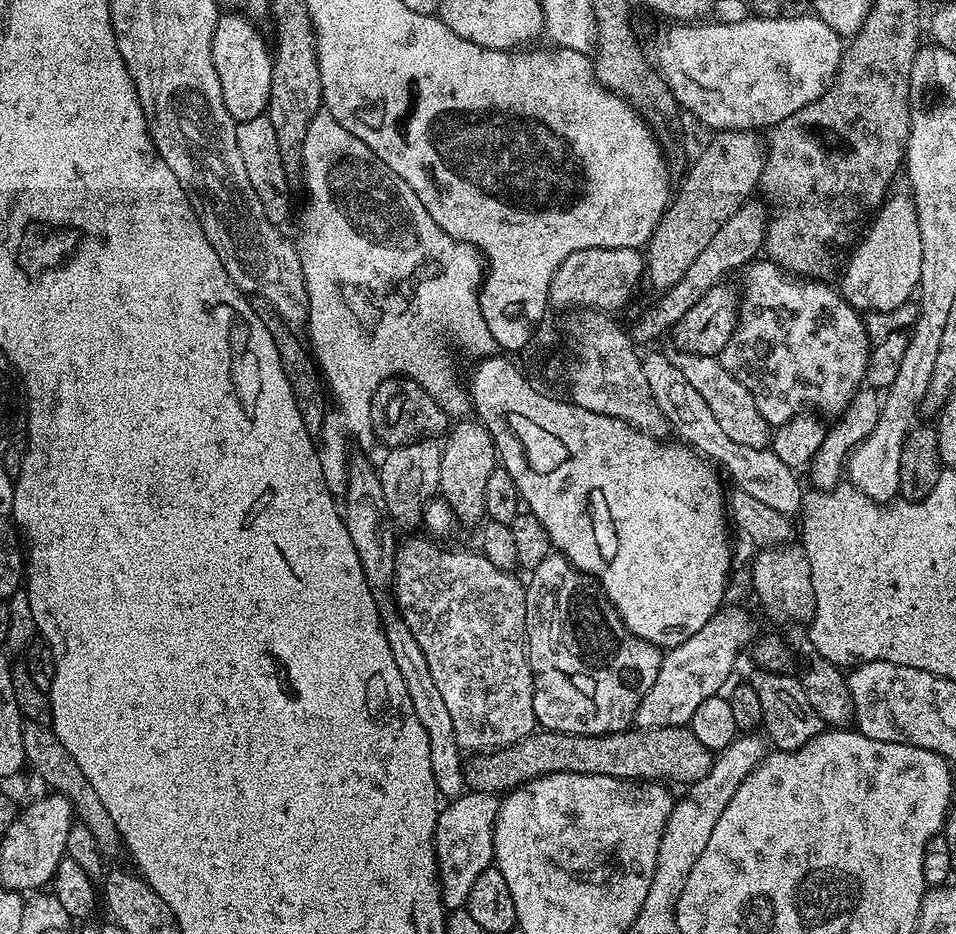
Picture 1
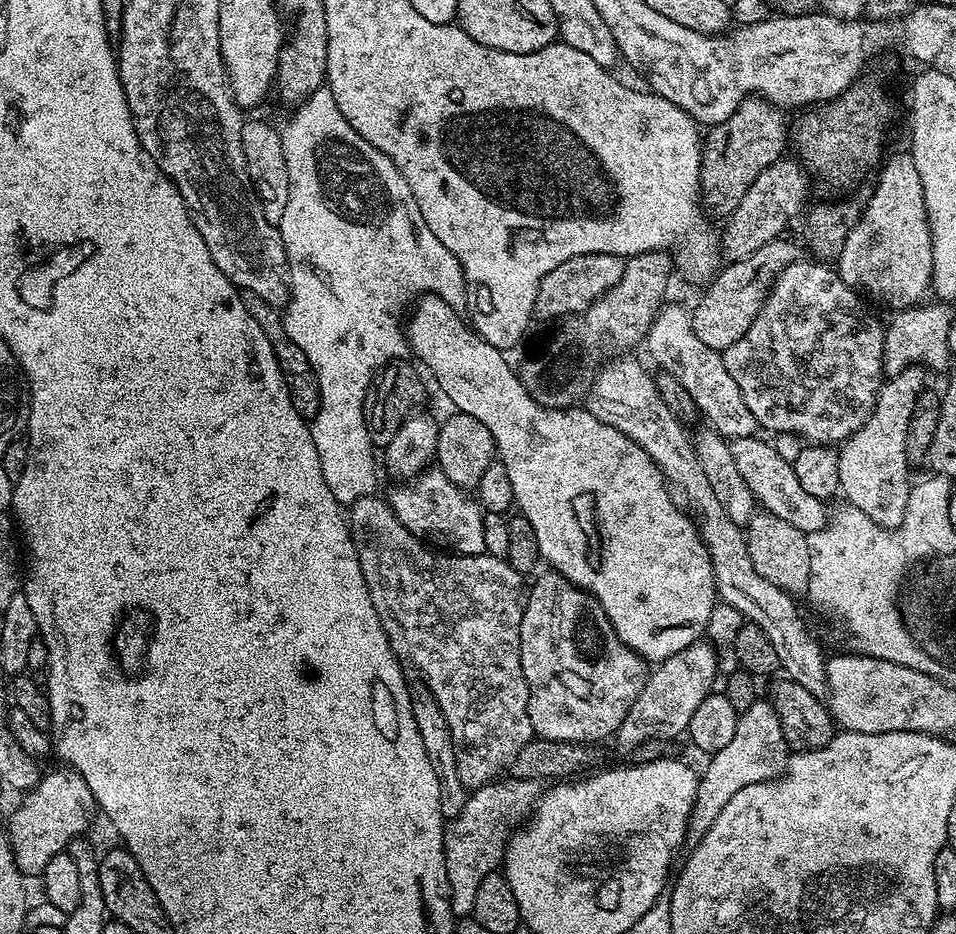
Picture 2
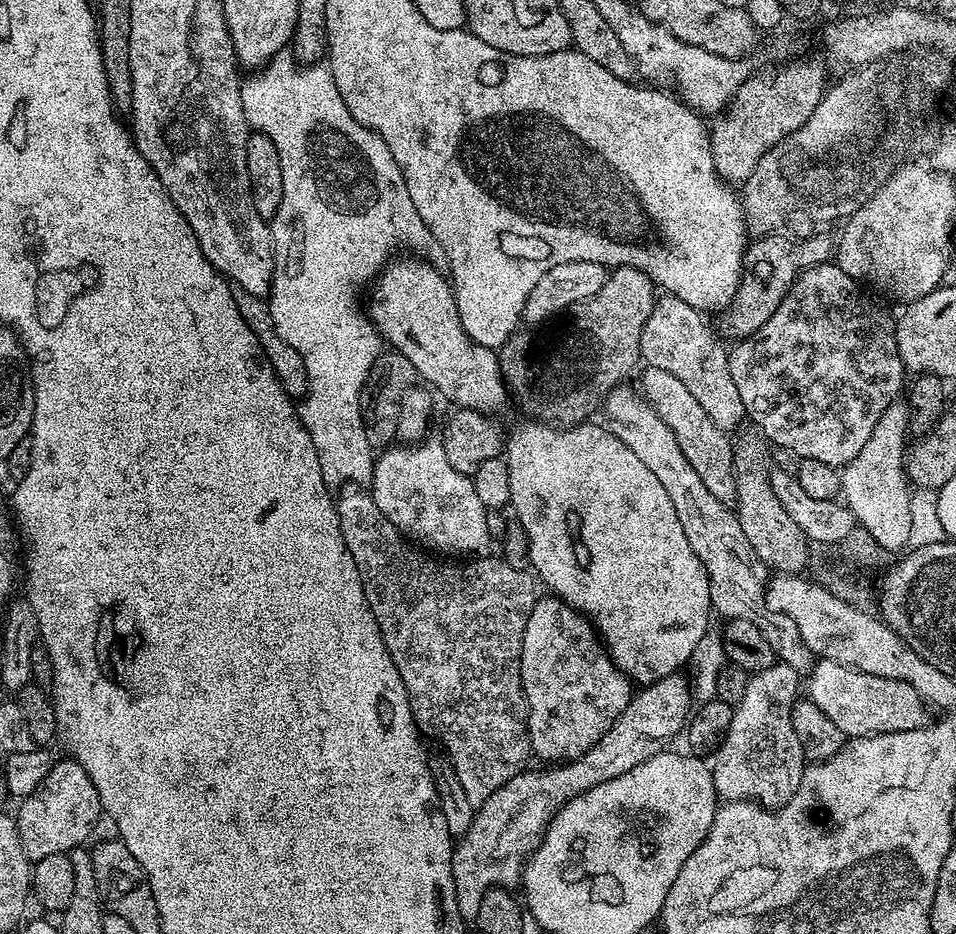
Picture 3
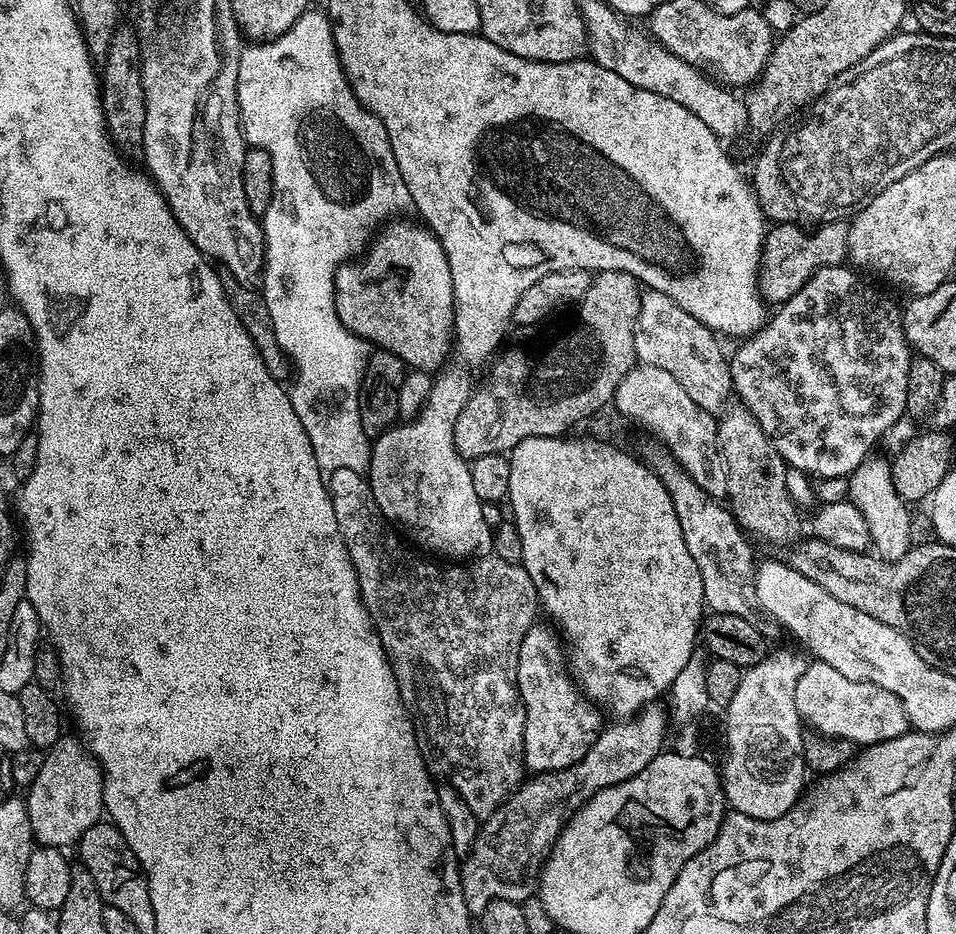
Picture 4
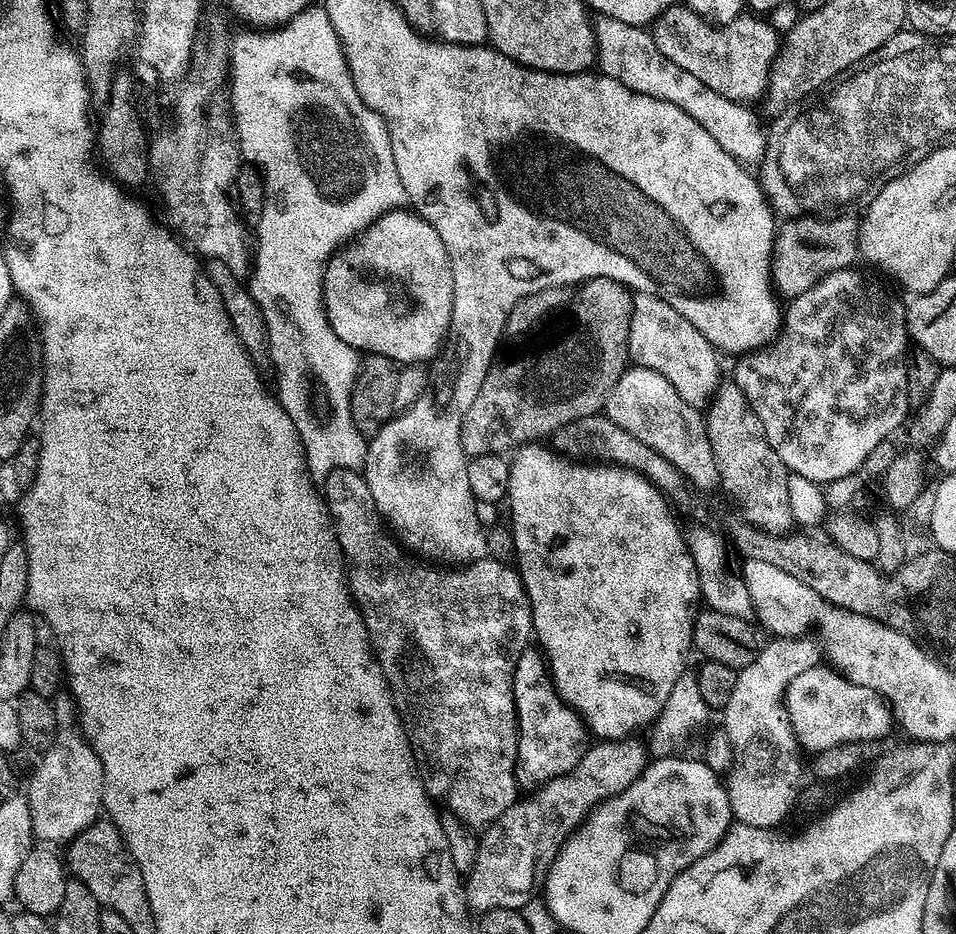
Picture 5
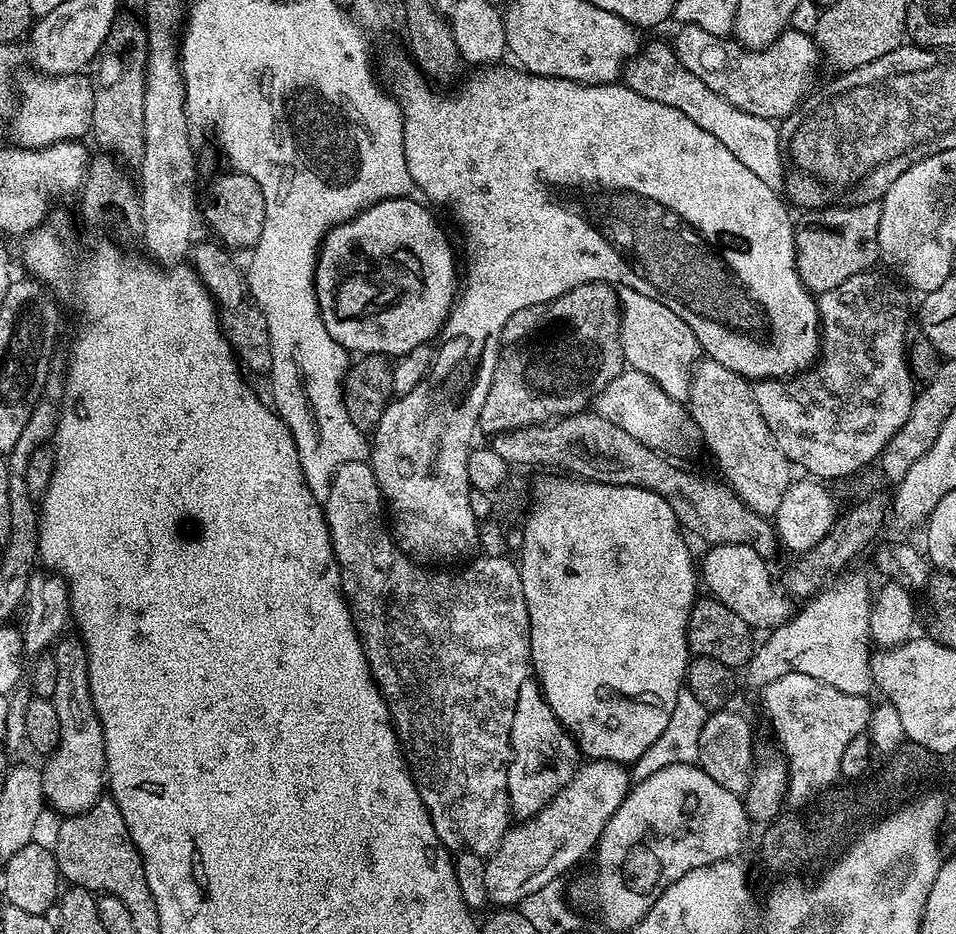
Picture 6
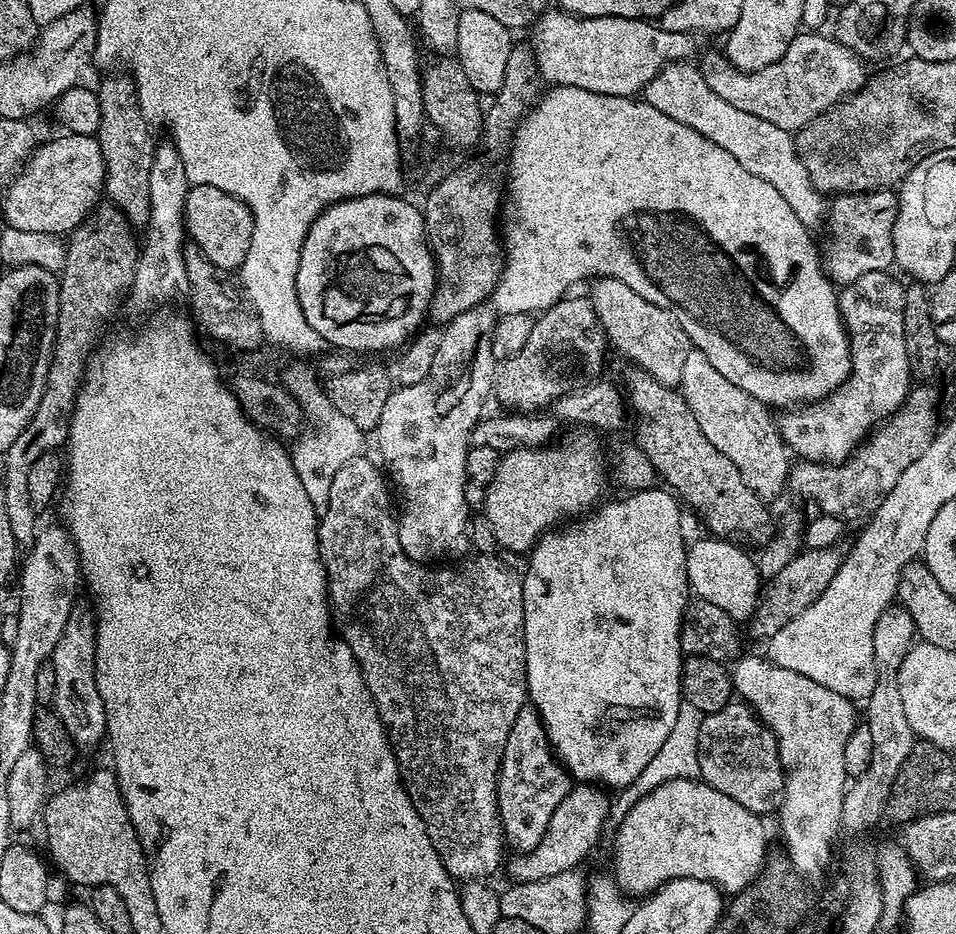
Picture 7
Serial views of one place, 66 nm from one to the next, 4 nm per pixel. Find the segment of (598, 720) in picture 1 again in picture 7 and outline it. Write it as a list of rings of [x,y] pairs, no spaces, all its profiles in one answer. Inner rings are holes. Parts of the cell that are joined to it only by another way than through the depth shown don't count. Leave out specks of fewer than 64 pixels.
[[[525,706],[518,710],[518,718],[514,718],[514,726],[500,763],[496,791],[500,831],[504,834],[507,847],[516,848],[512,850],[520,854],[534,850],[534,846],[542,842],[542,834],[546,834],[554,810],[558,810],[562,798],[566,798],[569,791],[568,770],[556,759],[544,723],[540,721],[535,708]]]

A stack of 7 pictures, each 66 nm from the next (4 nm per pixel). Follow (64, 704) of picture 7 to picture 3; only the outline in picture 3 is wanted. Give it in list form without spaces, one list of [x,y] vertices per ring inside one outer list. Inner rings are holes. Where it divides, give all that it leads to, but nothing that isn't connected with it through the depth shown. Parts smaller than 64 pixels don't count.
[[[71,758],[63,759],[60,761],[57,759],[53,763],[50,774],[46,774],[42,786],[38,786],[38,790],[34,790],[34,794],[23,797],[19,801],[20,809],[14,812],[14,819],[20,830],[24,853],[32,862],[46,858],[46,854],[69,853],[73,848],[87,845],[89,843],[87,841],[88,835],[91,834],[96,819],[102,816],[98,790],[94,786],[90,774],[82,768],[78,761]]]

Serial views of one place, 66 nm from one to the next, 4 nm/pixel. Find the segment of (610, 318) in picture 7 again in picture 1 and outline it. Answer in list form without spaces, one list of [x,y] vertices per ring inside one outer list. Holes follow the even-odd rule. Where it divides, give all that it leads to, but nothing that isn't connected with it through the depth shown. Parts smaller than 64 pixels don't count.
[[[681,351],[678,356],[674,360],[678,369],[682,370],[683,377],[694,389],[702,394],[703,400],[710,406],[711,413],[722,426],[722,432],[743,446],[765,447],[770,440],[770,425],[766,418],[762,418],[762,414],[758,414],[758,406],[754,406],[750,390],[746,390],[746,386],[742,386],[742,382],[738,382],[738,378],[734,378],[717,357],[699,356],[698,353],[686,351]]]

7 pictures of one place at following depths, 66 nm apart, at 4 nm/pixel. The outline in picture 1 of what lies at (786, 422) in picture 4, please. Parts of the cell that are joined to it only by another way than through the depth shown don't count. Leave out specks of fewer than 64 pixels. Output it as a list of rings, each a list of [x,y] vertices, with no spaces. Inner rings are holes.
[[[758,258],[752,261],[745,267],[744,274],[746,274],[746,294],[744,300],[742,296],[738,304],[736,329],[732,331],[732,337],[726,342],[724,349],[720,351],[718,357],[720,364],[726,370],[730,370],[730,374],[734,378],[738,378],[738,382],[742,382],[742,386],[746,386],[746,390],[750,390],[750,398],[754,398],[754,406],[758,406],[758,414],[762,414],[762,418],[766,418],[766,422],[770,426],[790,422],[792,418],[805,410],[818,410],[816,408],[820,408],[819,415],[824,418],[827,418],[826,416],[837,418],[843,415],[848,404],[855,398],[856,392],[865,383],[868,374],[868,360],[872,357],[874,340],[873,337],[868,337],[868,328],[864,325],[865,317],[850,304],[839,289],[834,290],[827,281],[792,277],[767,258]]]

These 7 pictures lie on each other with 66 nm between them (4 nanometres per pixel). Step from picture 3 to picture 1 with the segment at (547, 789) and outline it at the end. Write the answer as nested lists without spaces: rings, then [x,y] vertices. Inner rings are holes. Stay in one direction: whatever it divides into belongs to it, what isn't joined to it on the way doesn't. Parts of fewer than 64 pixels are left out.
[[[721,607],[698,634],[690,634],[686,642],[667,649],[663,653],[658,678],[654,686],[646,690],[646,698],[636,711],[636,720],[645,728],[683,728],[688,726],[694,710],[706,698],[721,691],[727,682],[740,651],[747,649],[758,635],[752,616],[744,608]],[[465,791],[464,795],[455,797],[448,809],[443,809],[438,820],[436,830],[436,871],[440,877],[440,896],[444,900],[445,909],[463,908],[467,905],[470,886],[474,886],[474,881],[478,879],[478,874],[482,870],[493,867],[494,857],[492,854],[492,822],[494,819],[491,811],[498,804],[497,797],[491,792]]]

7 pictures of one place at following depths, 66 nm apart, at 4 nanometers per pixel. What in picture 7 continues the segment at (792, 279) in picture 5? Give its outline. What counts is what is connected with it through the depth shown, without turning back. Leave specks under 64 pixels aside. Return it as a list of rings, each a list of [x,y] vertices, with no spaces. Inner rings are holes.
[[[892,188],[873,192],[845,192],[827,207],[828,245],[822,248],[822,263],[828,279],[845,286],[871,271],[887,272],[894,264],[892,230],[897,210],[897,193]]]

